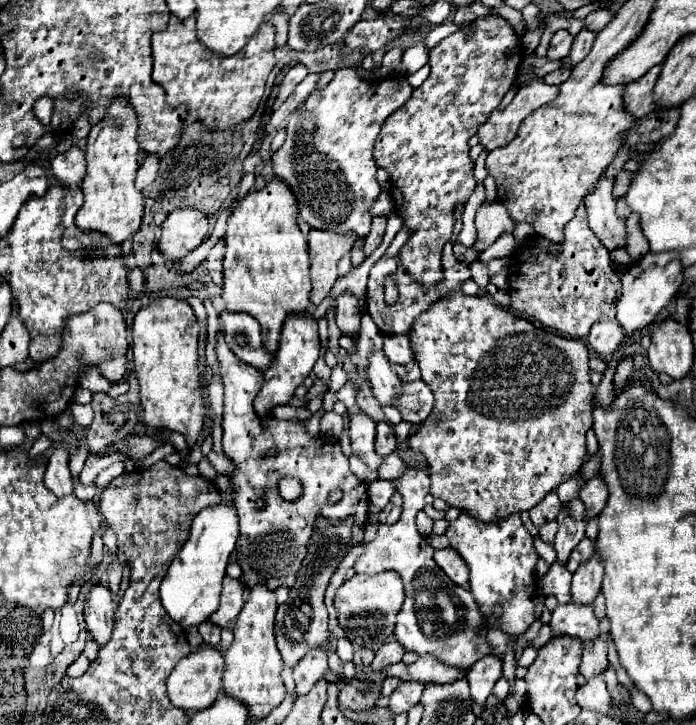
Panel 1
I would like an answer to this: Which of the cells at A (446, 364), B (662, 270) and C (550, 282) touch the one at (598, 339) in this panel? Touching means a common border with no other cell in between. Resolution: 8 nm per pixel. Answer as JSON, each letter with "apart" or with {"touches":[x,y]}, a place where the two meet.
{"A":{"touches":[587,345]},"B":{"touches":[622,327]},"C":{"touches":[596,322]}}

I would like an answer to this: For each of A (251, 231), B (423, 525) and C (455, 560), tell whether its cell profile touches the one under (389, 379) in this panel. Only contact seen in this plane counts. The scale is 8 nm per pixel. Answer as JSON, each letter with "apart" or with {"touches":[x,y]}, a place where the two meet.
{"A":"apart","B":"apart","C":"apart"}

